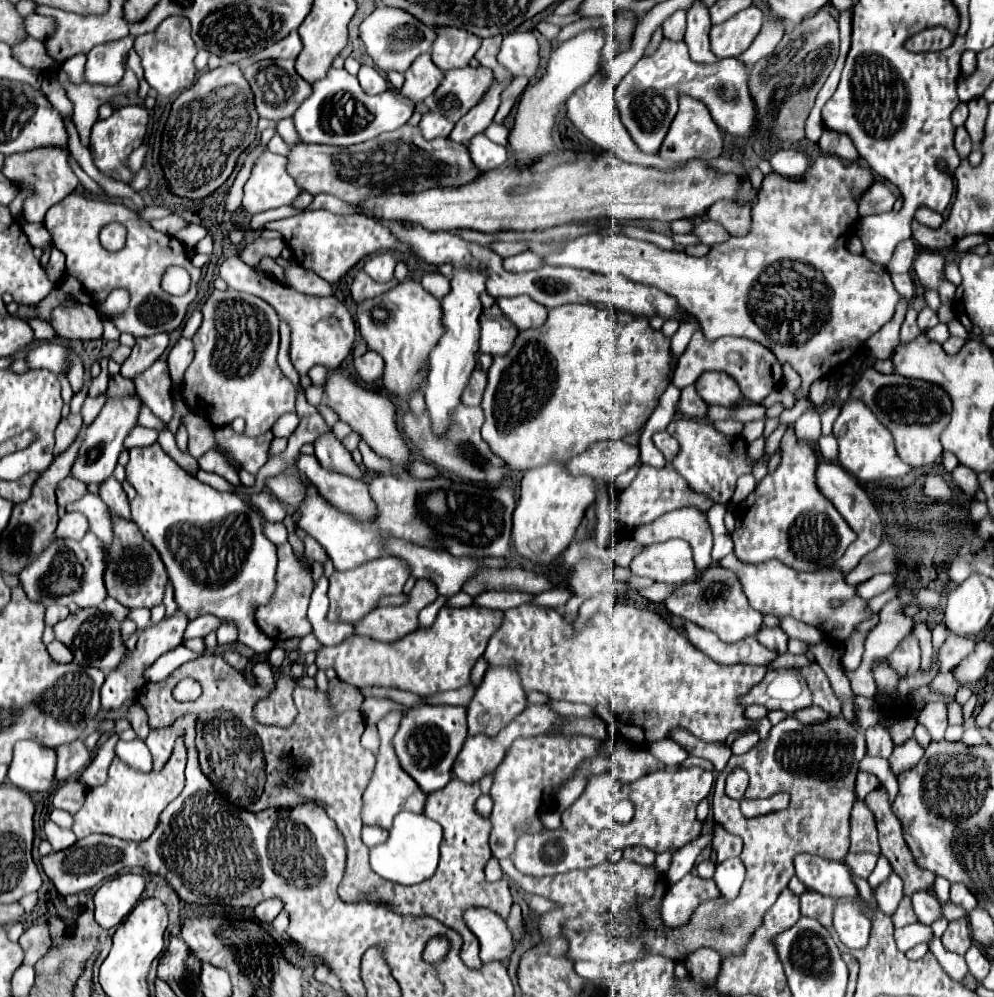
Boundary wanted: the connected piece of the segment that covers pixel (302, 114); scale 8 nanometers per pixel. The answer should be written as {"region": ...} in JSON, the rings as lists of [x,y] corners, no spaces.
{"region":[[[330,67],[328,75],[312,85],[312,95],[294,113],[294,125],[300,141],[324,145],[356,145],[378,137],[380,133],[402,127],[412,117],[412,107],[402,101],[392,89],[380,95],[366,95],[354,75],[346,69]]]}

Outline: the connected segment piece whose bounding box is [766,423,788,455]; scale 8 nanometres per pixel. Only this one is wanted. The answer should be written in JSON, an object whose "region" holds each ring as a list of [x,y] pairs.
{"region":[[[780,423],[778,429],[776,429],[768,439],[766,439],[766,453],[772,455],[772,453],[776,451],[776,447],[778,447],[780,441],[782,441],[782,433],[786,431],[786,427],[788,427],[788,423]]]}

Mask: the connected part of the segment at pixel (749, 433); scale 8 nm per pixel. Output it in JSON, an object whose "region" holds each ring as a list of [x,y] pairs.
{"region":[[[752,421],[752,423],[746,423],[744,425],[744,431],[742,431],[742,437],[748,441],[748,443],[752,443],[754,439],[758,439],[760,437],[760,421]]]}

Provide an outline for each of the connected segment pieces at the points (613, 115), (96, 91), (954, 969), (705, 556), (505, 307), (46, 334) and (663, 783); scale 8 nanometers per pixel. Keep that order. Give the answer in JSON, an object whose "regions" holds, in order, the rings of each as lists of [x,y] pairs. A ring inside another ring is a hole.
{"regions":[[[[602,73],[594,75],[584,87],[576,89],[570,99],[566,101],[566,111],[570,107],[570,121],[576,125],[576,129],[590,139],[594,145],[612,151],[618,159],[628,161],[628,163],[642,163],[644,167],[676,167],[676,163],[668,163],[664,159],[660,159],[658,155],[646,155],[644,151],[638,151],[638,147],[634,147],[634,141],[630,139],[630,135],[626,135],[626,127],[622,127],[618,109],[616,109],[616,101],[614,95],[606,91],[608,83],[602,79]]],[[[126,65],[126,73],[124,73],[122,81],[118,85],[112,85],[112,87],[94,87],[88,83],[80,83],[80,85],[70,83],[68,75],[62,69],[58,71],[58,81],[74,105],[74,123],[80,131],[80,143],[84,147],[90,145],[90,129],[98,119],[98,107],[102,103],[110,101],[114,95],[122,95],[122,93],[138,87],[138,79],[128,65]]],[[[932,935],[932,939],[930,939],[930,945],[928,945],[928,947],[930,947],[930,951],[936,955],[938,963],[942,965],[942,969],[944,969],[954,981],[964,981],[964,977],[968,975],[968,967],[966,967],[966,961],[964,961],[962,955],[944,949],[940,937],[936,939],[934,935]]],[[[684,507],[670,511],[658,517],[654,523],[638,527],[638,531],[634,531],[634,541],[646,543],[646,535],[676,535],[678,539],[692,543],[694,561],[698,569],[706,569],[710,565],[710,551],[712,551],[710,523],[708,517],[698,509]]],[[[526,295],[518,297],[500,297],[496,299],[498,307],[502,313],[518,327],[518,329],[530,329],[530,327],[540,327],[546,321],[548,309],[536,303],[534,299]]],[[[34,317],[34,319],[26,319],[26,323],[28,323],[30,329],[34,331],[36,339],[54,339],[54,337],[56,337],[54,329],[52,329],[46,321],[42,321],[42,319],[38,319],[38,317]]],[[[700,767],[690,769],[660,769],[640,777],[632,785],[620,785],[610,773],[590,777],[584,793],[562,811],[562,829],[544,831],[542,835],[520,837],[512,855],[518,871],[534,877],[550,877],[574,869],[590,869],[608,859],[616,849],[642,845],[654,853],[680,849],[702,835],[702,821],[696,819],[698,803],[712,791],[714,777]],[[630,799],[636,813],[630,823],[618,823],[612,809],[618,801]]]]}

